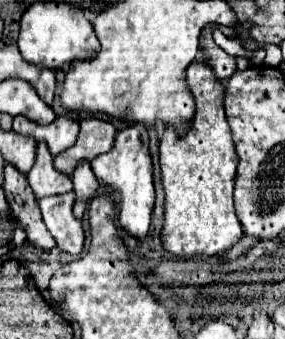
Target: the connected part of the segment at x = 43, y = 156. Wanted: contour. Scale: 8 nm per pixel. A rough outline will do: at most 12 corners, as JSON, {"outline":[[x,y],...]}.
{"outline":[[38,144],[38,156],[28,172],[36,198],[66,194],[70,176],[52,164],[46,144]]}

